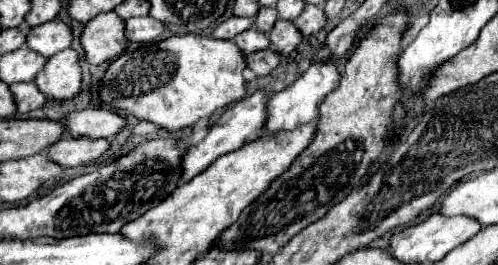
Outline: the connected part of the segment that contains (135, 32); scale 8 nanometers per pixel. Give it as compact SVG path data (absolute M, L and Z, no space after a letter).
M132 17L126 21L128 39L130 41L154 41L164 33L164 23L152 19L152 17Z

